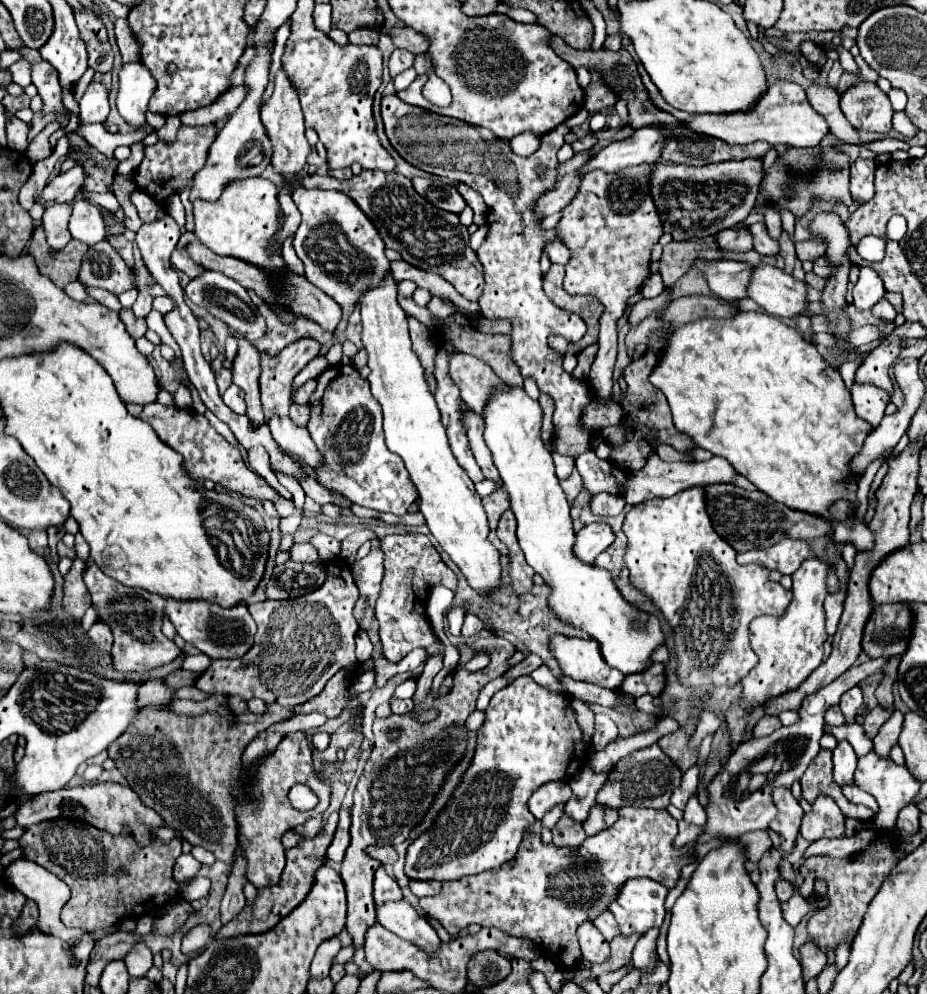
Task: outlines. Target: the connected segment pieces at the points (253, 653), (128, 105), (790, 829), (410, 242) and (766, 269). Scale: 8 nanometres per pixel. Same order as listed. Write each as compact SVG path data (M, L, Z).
M335 560L327 566L325 584L301 598L267 600L249 604L249 614L257 622L255 644L243 658L213 660L197 680L197 688L211 694L263 698L283 708L295 708L317 696L327 680L341 668L353 672L357 666L355 634L359 630L353 618L353 606L359 600L357 584L345 562Z
M129 62L123 64L119 72L119 96L117 96L117 108L119 114L133 126L141 128L145 124L145 112L147 102L155 92L155 78L151 76L141 62Z
M787 786L773 790L773 804L777 806L777 816L769 824L769 830L775 830L779 834L779 840L781 840L779 848L785 854L789 854L795 848L803 810L801 810L799 802L795 800L795 796L791 794L791 788L787 788Z
M363 170L359 176L353 176L351 180L337 180L329 176L319 174L307 174L299 180L303 188L319 188L319 190L337 190L347 194L361 210L363 214L373 222L379 236L383 238L385 246L391 250L397 250L405 262L411 266L435 272L447 282L455 286L455 290L465 296L467 300L477 302L485 280L481 274L481 264L477 262L477 254L469 246L469 232L463 224L459 224L459 216L453 212L439 210L437 206L429 204L425 198L421 198L415 190L409 178L397 174L397 172L373 172Z
M765 264L755 266L755 274L749 284L749 298L753 298L765 312L777 314L779 318L789 318L789 320L805 314L807 304L809 304L805 282L799 282L791 274L785 274L783 270L773 268L773 266L765 266Z

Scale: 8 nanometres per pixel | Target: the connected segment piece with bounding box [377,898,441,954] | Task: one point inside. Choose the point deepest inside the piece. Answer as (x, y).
(400, 917)

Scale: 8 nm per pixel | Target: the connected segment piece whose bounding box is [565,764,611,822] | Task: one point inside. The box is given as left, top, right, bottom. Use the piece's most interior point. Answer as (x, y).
(586, 784)

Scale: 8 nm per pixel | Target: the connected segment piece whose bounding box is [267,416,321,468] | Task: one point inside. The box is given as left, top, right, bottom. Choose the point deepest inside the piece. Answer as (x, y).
(288, 435)

